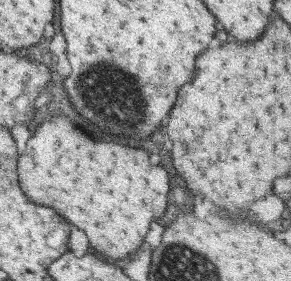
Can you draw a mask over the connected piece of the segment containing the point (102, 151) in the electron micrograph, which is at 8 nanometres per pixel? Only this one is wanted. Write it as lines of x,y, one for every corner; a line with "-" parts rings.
53,116
27,140
25,152
17,160
17,178
23,194
35,204
43,204
73,222
85,232
91,248
107,258
127,258
133,254
153,220
167,206
167,178
153,178
143,150
77,136
77,128
67,116

